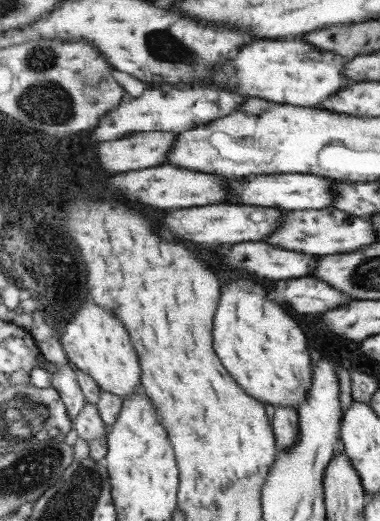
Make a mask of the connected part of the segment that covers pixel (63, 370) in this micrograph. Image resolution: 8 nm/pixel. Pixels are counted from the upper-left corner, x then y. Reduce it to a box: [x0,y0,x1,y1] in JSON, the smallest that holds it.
[51,365,86,423]

